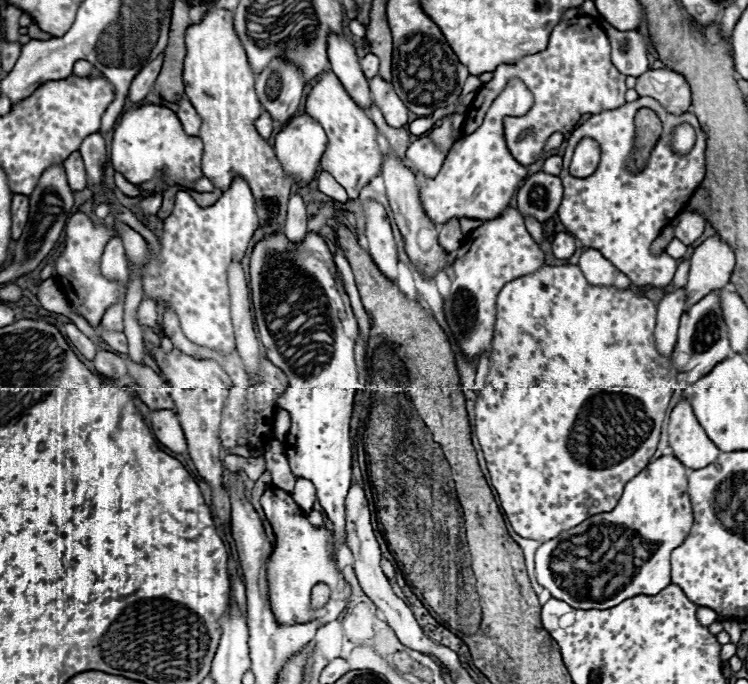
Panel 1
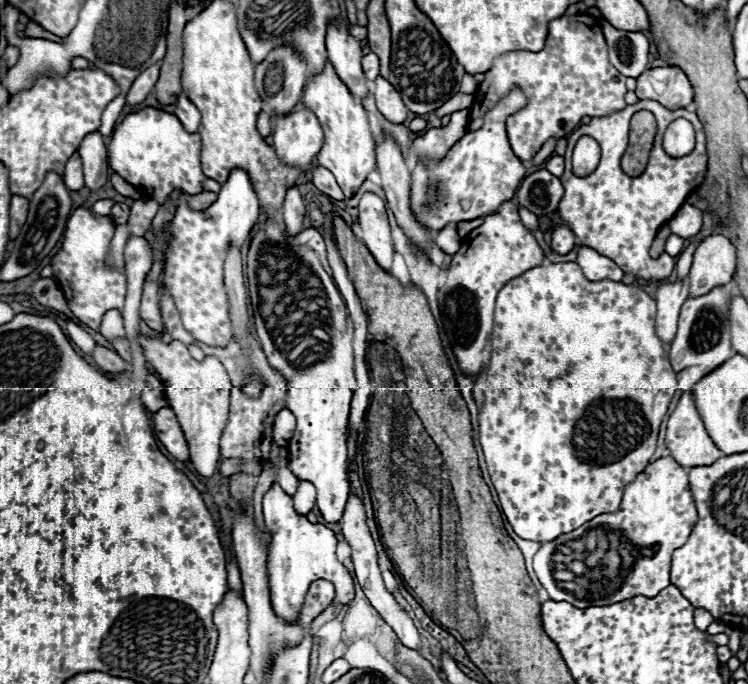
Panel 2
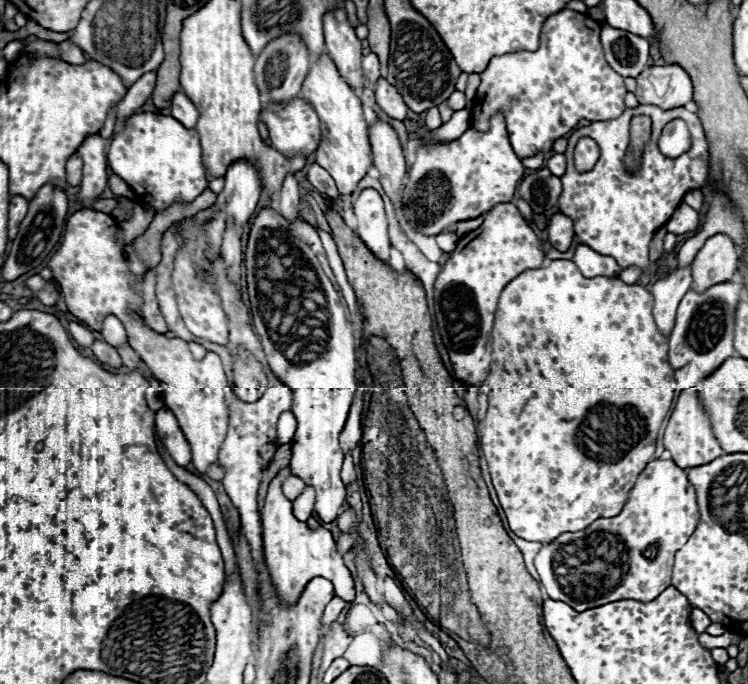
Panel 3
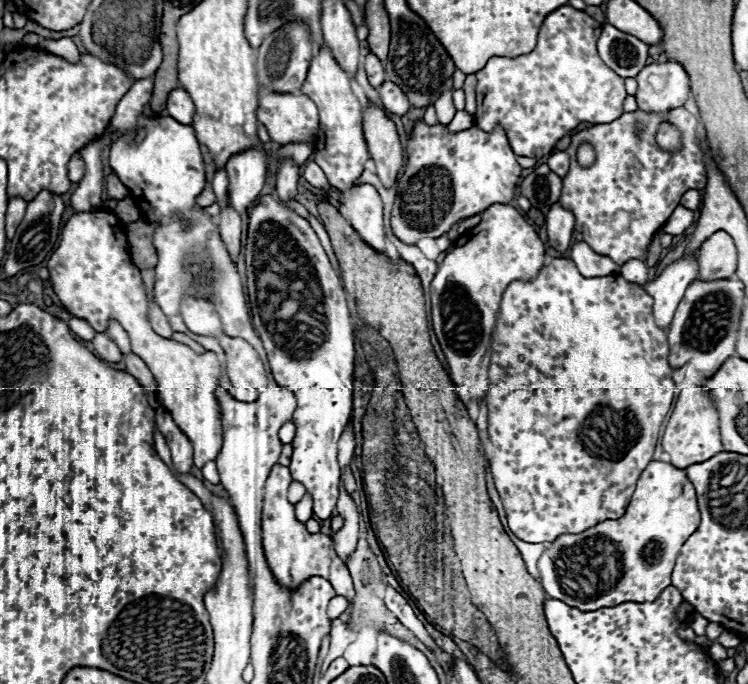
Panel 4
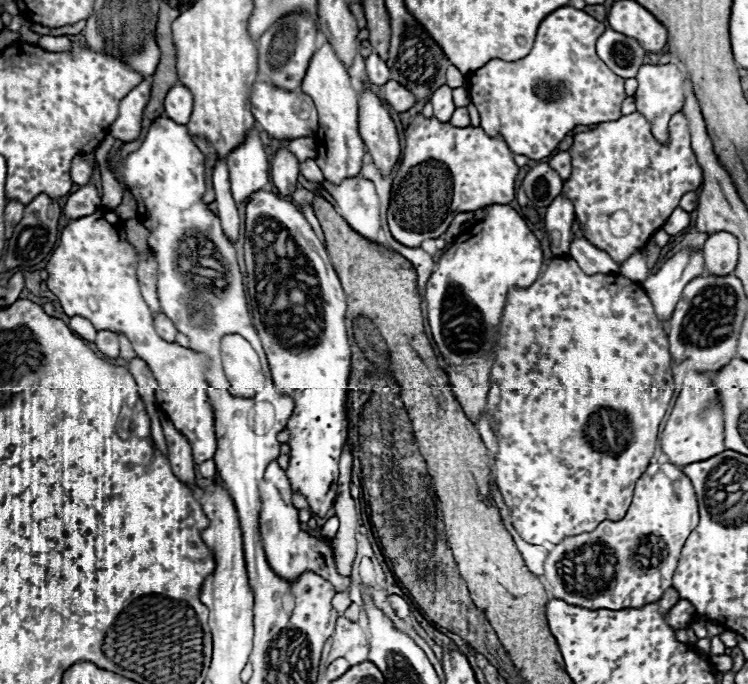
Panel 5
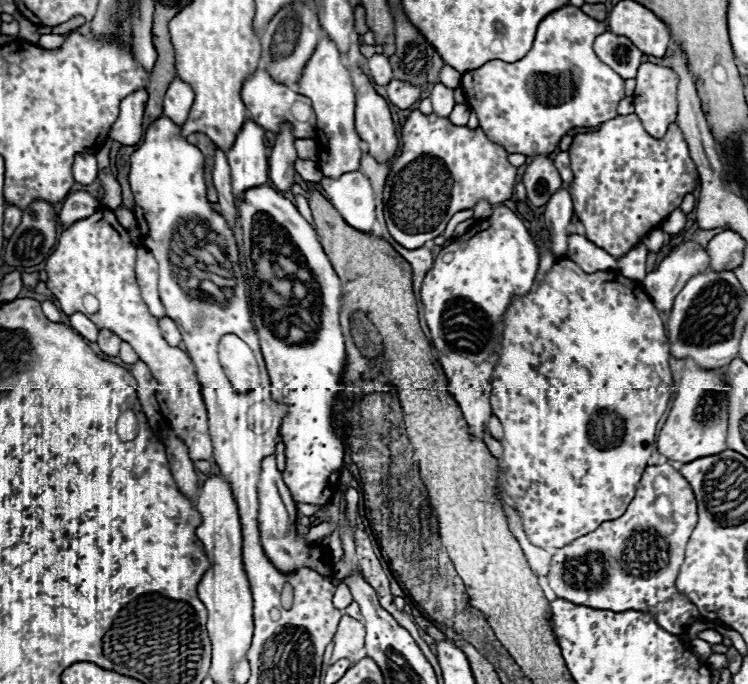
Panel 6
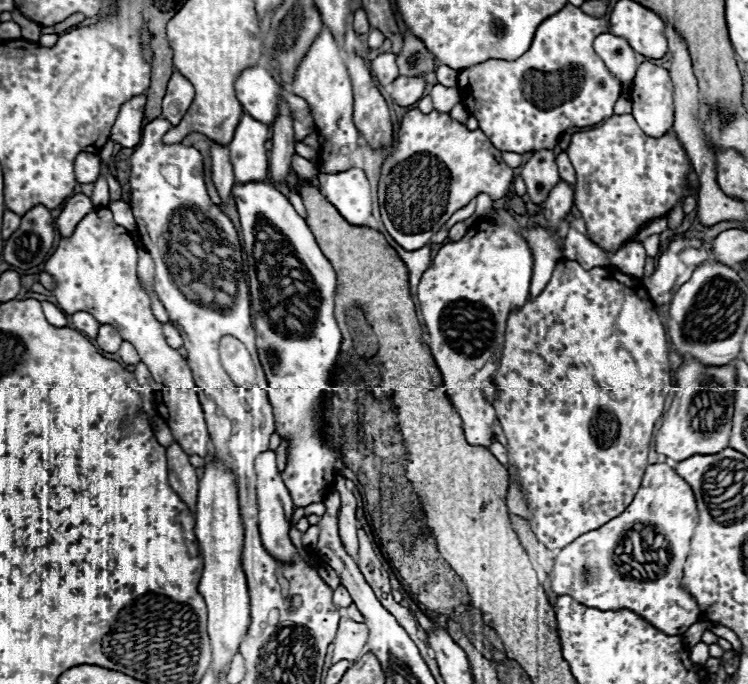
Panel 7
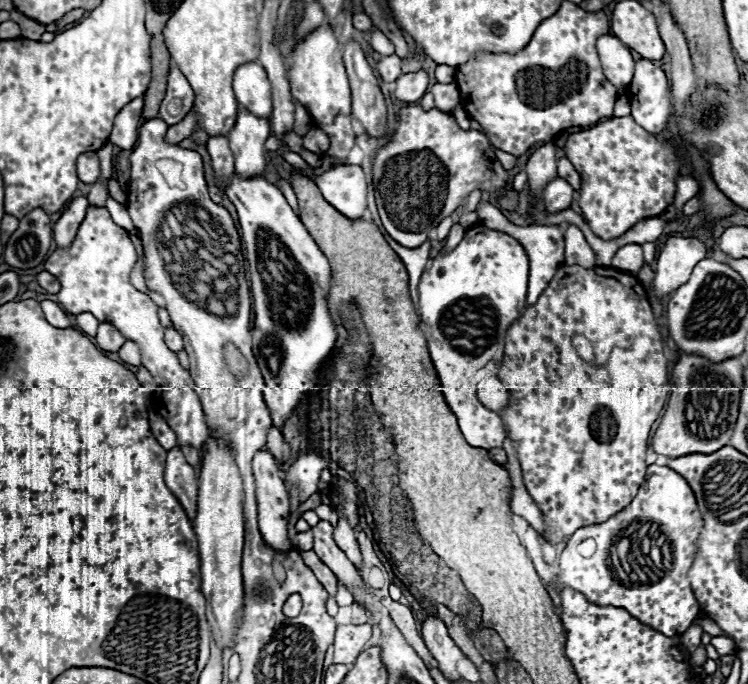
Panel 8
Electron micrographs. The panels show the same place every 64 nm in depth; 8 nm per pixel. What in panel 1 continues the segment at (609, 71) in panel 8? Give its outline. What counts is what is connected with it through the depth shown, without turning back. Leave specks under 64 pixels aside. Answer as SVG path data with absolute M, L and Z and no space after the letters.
M602 24L612 46L612 64L624 74L638 78L648 70L648 58L646 58L646 44L644 38L634 32L620 32L612 28L610 24Z

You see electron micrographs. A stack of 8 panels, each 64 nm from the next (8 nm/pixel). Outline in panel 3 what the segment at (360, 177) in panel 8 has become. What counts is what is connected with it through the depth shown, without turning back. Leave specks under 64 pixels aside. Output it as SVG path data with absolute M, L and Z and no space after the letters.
M362 190L360 198L354 204L354 214L358 218L358 236L372 250L372 254L386 262L390 260L390 240L388 240L388 222L384 214L382 198L376 190Z

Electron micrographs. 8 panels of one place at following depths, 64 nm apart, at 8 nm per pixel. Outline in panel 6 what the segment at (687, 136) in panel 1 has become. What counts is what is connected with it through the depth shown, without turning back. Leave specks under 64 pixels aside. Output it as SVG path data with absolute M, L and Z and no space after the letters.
M644 62L638 68L636 82L638 82L634 92L636 114L642 120L648 134L652 134L654 138L664 138L668 126L676 120L676 114L678 114L678 74L672 68Z

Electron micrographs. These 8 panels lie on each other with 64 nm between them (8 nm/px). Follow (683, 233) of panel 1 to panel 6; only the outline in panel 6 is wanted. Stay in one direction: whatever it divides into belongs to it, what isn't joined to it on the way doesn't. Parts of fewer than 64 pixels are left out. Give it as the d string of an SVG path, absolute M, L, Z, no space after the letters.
M676 208L676 210L664 220L662 230L668 232L668 234L678 234L684 226L686 226L686 214L684 214L680 208Z

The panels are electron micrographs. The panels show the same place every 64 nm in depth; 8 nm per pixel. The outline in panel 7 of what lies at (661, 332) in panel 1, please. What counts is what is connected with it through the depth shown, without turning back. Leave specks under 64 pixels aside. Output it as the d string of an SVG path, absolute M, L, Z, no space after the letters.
M690 238L690 240L674 240L668 250L660 256L658 268L654 270L652 276L644 278L644 286L656 306L670 304L672 294L688 282L692 272L708 262L712 256L710 252L702 246L700 240Z

